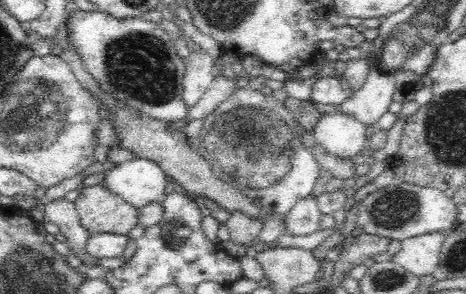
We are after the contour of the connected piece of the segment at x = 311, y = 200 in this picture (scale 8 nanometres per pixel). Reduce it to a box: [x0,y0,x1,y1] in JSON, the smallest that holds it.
[285,194,321,237]

